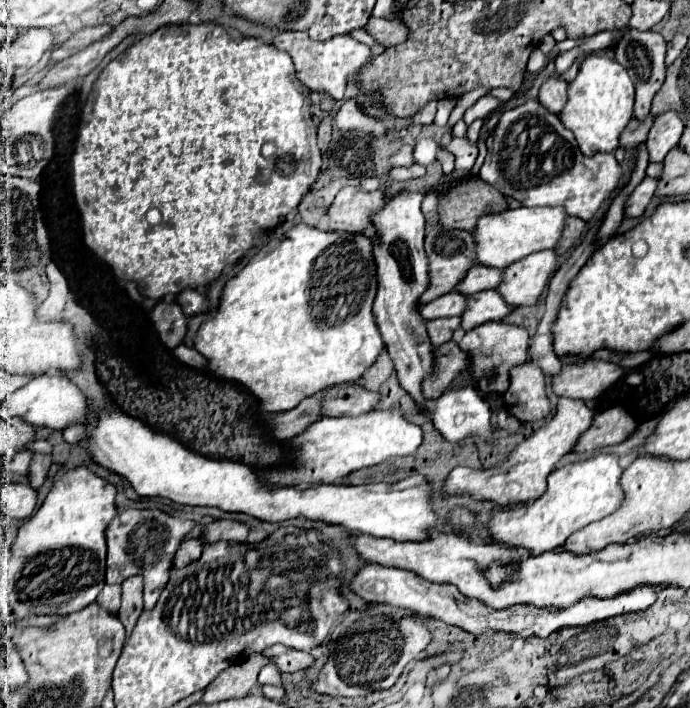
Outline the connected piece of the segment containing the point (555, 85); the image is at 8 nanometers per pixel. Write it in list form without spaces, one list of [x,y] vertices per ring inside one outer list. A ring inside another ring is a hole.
[[[552,77],[540,87],[538,101],[546,105],[546,109],[550,109],[554,115],[560,115],[566,105],[566,87],[568,87],[566,81]]]

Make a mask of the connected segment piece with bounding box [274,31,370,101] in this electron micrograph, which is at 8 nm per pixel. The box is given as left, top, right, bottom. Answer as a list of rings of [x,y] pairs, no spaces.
[[[278,31],[274,45],[294,59],[294,65],[298,69],[298,79],[314,93],[330,95],[336,101],[344,99],[344,91],[348,83],[358,75],[358,71],[370,63],[370,47],[356,41],[350,33],[338,35],[326,41],[312,41],[308,33],[302,31]]]

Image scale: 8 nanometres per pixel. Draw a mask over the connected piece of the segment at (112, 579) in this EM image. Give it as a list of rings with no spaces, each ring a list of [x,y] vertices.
[[[122,509],[106,527],[106,545],[108,545],[108,561],[106,561],[106,583],[122,583],[128,577],[140,575],[144,577],[144,607],[152,609],[168,583],[168,575],[172,571],[172,561],[178,545],[184,537],[196,527],[190,519],[172,517],[170,513],[158,509]]]

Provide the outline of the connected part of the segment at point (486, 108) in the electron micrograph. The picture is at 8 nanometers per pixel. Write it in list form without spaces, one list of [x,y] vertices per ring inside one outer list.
[[[482,97],[470,109],[466,109],[466,113],[464,113],[462,119],[466,121],[466,125],[472,125],[476,119],[484,119],[486,115],[490,115],[498,105],[500,105],[498,99],[494,99],[494,97]]]

